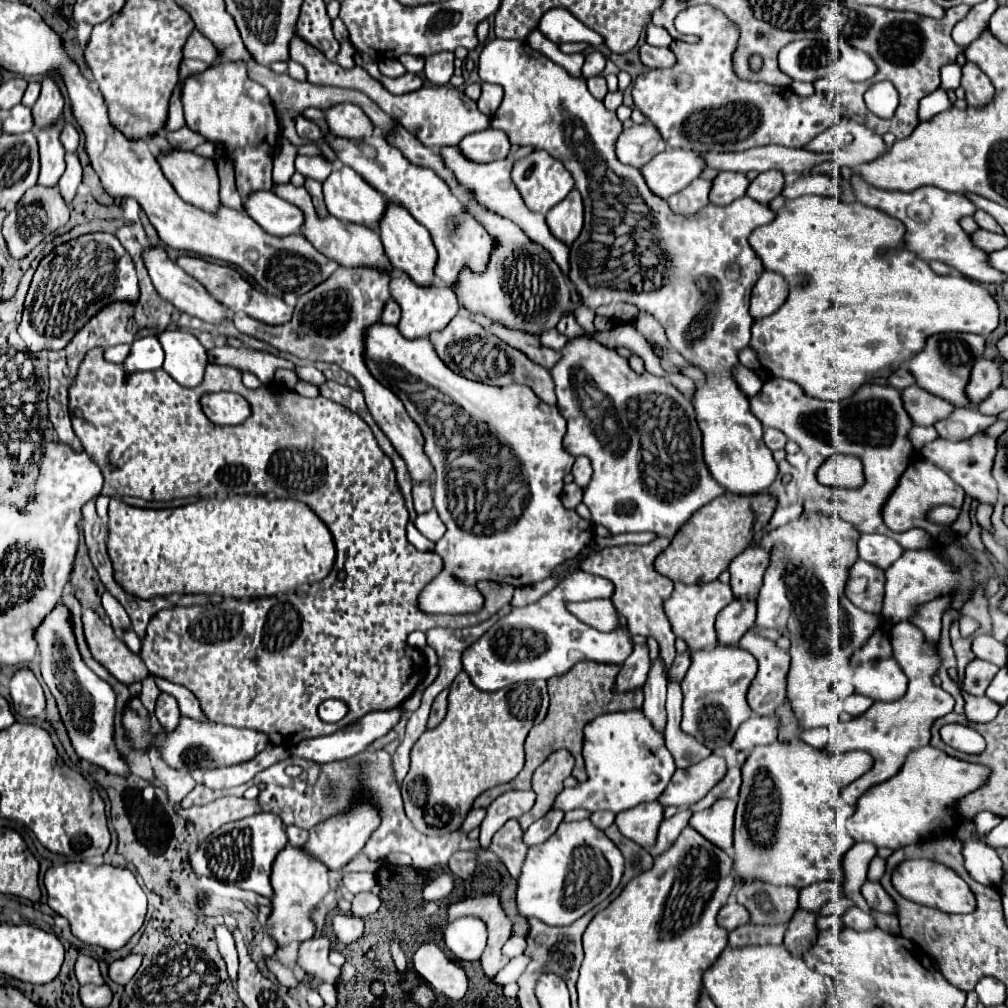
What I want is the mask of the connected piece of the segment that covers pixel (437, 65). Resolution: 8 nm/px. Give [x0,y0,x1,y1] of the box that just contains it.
[425,51,455,85]

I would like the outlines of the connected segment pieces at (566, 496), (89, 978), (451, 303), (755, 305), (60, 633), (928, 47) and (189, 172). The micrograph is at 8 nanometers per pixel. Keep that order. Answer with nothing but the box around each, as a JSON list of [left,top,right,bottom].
[[563,483,583,509],[75,955,103,985],[389,273,459,339],[751,271,789,319],[33,601,131,775],[839,3,969,139],[157,149,219,211]]

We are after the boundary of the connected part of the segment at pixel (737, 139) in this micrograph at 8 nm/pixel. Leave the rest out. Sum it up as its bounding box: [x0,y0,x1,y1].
[633,5,837,153]

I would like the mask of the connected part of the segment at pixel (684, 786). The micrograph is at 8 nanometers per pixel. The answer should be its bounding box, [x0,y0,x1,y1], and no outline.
[659,753,727,809]

